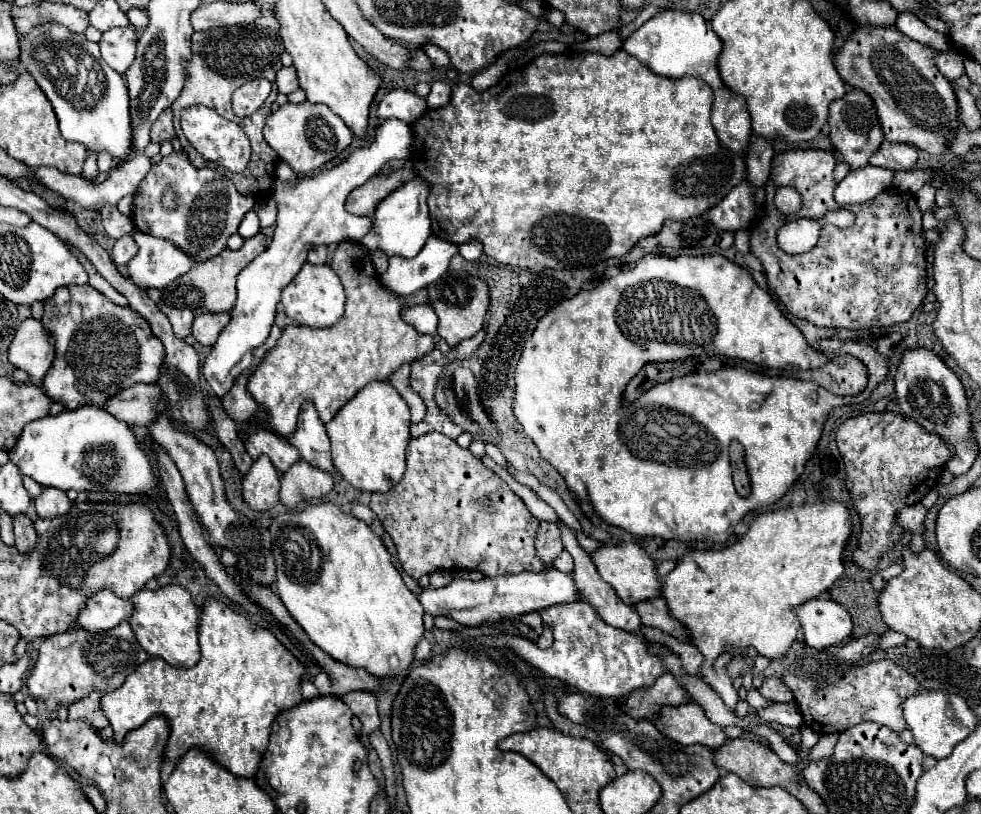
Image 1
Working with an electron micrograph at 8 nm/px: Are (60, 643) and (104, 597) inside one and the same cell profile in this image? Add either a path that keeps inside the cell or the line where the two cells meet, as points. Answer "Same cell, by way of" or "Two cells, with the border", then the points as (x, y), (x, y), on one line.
Two cells, with the border (76, 625), (80, 629), (86, 630), (87, 632), (97, 633), (112, 630), (115, 626), (121, 625), (121, 622), (129, 621)

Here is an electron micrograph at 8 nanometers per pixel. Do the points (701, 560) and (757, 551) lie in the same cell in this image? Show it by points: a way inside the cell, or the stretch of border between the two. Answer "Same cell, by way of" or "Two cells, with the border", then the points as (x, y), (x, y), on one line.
Same cell, by way of (729, 556)

